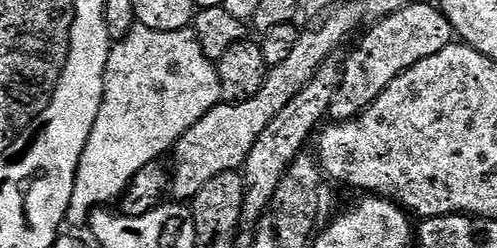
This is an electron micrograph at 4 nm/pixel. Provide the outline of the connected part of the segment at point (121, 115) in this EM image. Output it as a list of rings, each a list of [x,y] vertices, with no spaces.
[[[136,25],[125,37],[118,39],[109,52],[103,81],[101,112],[97,112],[97,124],[89,132],[85,152],[81,152],[81,164],[73,184],[73,200],[69,200],[66,225],[88,225],[91,211],[106,207],[122,198],[127,186],[145,168],[145,164],[158,162],[163,153],[170,151],[179,138],[221,102],[221,80],[216,63],[205,56],[201,44],[195,38],[194,29],[177,32],[157,32],[153,28]]]

